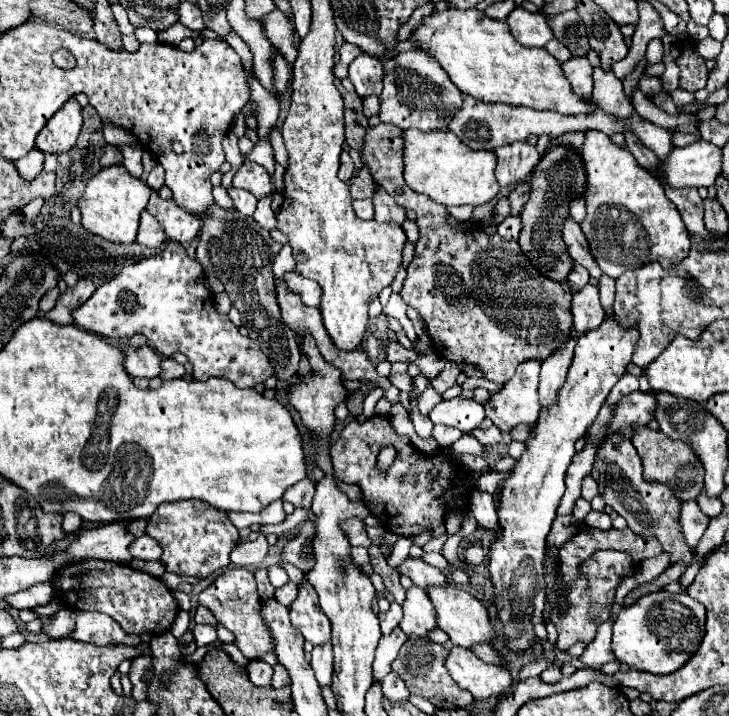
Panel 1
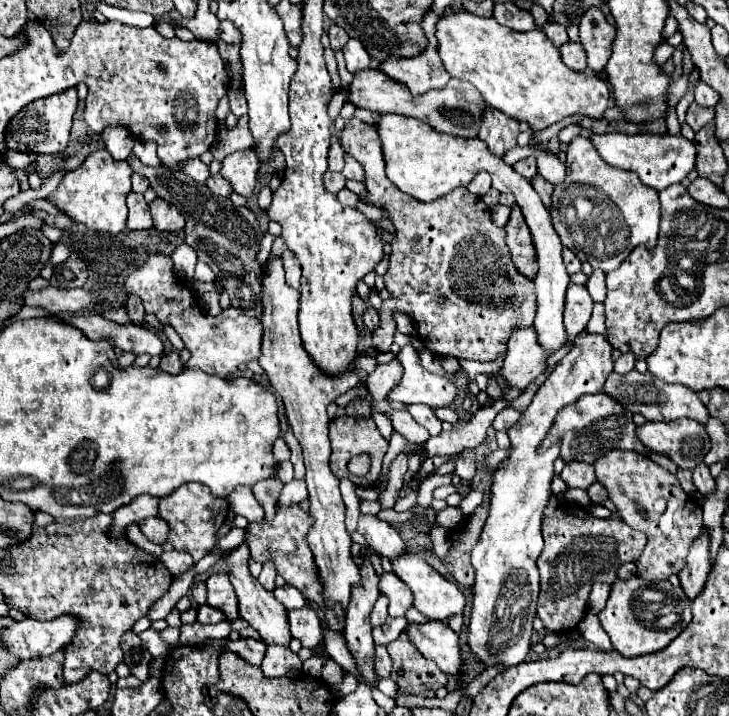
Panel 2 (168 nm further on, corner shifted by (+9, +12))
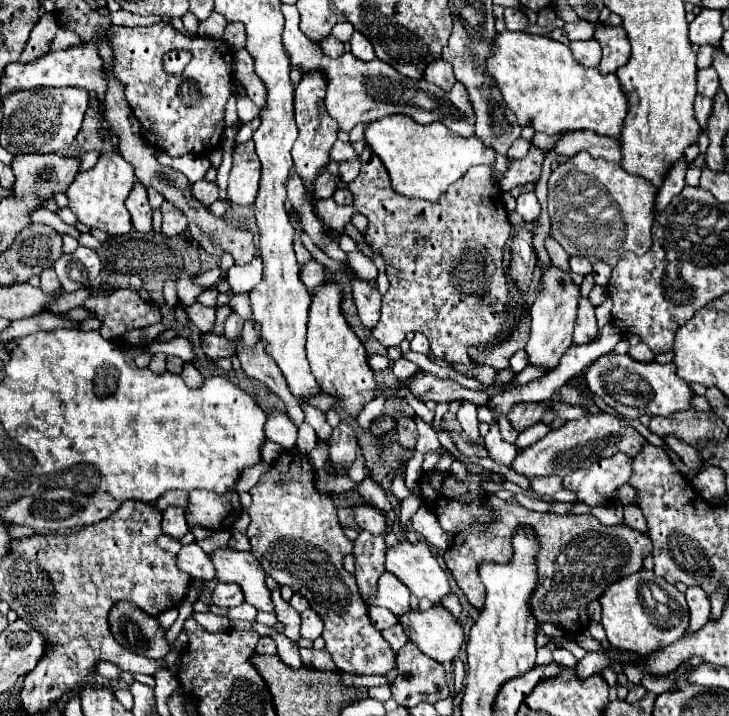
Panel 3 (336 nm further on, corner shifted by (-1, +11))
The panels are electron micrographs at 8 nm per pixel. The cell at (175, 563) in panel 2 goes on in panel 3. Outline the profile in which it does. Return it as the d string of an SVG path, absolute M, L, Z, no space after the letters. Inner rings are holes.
M183 545L179 555L177 555L177 565L179 569L191 573L193 579L203 579L203 581L211 581L215 577L215 569L211 565L211 559L205 555L205 551L197 545Z

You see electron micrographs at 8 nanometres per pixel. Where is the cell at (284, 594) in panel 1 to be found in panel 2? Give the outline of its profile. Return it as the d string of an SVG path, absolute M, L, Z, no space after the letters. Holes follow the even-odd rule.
M291 584L277 586L273 590L273 594L287 610L295 610L295 608L303 608L305 606L305 598L301 598L301 592L297 592L297 588L293 588Z

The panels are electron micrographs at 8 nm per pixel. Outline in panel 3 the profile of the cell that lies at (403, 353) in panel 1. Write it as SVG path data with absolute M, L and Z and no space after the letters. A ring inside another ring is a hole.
M351 277L351 293L357 305L359 319L365 327L375 327L379 321L381 309L381 293L371 281L363 281L361 277Z

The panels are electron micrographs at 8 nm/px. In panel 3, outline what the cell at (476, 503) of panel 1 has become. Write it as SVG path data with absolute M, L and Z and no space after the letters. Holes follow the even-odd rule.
M461 399L461 407L457 411L457 421L461 423L465 435L471 441L479 441L479 421L477 421L477 407L465 399Z

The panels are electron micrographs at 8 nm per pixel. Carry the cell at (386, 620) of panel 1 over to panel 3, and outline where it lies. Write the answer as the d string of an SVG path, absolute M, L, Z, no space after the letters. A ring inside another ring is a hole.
M371 607L369 609L369 619L371 619L373 627L379 629L379 631L389 629L391 625L397 625L397 617L389 609L383 609L383 607Z

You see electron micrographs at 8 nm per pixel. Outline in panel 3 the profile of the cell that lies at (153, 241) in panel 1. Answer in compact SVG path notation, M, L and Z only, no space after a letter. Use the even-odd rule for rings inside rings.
M135 181L131 193L125 201L125 207L131 213L131 223L133 223L135 231L149 233L151 231L151 213L153 213L153 209L149 207L149 201L147 201L147 189L139 181Z

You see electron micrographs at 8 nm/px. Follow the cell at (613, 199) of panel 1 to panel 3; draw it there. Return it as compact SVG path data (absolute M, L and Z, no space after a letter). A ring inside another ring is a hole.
M579 151L565 163L559 163L549 177L549 217L551 237L569 253L583 255L591 263L605 261L611 267L625 253L647 253L651 249L655 187L643 177L629 175L619 163L593 159Z

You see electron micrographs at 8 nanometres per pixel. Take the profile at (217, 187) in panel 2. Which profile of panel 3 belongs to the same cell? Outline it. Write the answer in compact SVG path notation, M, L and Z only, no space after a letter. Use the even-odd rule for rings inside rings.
M201 179L201 181L197 181L197 183L191 185L191 195L193 195L195 201L199 201L201 205L209 207L211 203L217 201L217 185Z

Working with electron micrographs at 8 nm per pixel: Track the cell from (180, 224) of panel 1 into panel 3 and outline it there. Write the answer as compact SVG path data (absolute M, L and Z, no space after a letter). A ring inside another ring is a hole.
M165 201L161 205L161 213L163 213L163 233L167 237L181 235L187 229L187 217L175 205Z

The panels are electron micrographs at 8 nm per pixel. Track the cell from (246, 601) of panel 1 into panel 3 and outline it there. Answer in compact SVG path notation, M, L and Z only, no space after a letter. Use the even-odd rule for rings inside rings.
M217 583L213 591L213 603L217 607L237 607L243 603L243 591L237 583Z

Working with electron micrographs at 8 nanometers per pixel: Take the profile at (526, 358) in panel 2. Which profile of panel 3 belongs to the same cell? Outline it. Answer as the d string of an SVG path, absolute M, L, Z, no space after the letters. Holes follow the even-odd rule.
M553 263L543 269L539 281L541 281L541 293L535 297L531 305L531 337L525 351L529 355L529 365L541 365L545 369L553 369L573 343L571 333L577 317L579 285L573 283L567 271L555 267Z

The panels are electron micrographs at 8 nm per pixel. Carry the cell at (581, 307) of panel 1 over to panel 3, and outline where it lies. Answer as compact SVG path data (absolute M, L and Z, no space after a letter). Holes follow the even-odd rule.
M579 299L579 309L577 309L577 321L575 321L575 331L573 331L573 343L589 343L597 337L597 319L595 319L595 307L591 305L589 299Z

